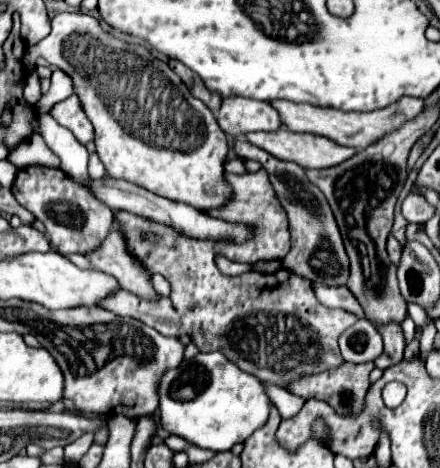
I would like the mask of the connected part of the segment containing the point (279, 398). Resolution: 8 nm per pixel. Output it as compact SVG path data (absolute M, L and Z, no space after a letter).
M264 382L263 384L267 395L278 409L283 420L293 417L303 407L305 400L301 397L286 391L286 389L271 384L270 382Z

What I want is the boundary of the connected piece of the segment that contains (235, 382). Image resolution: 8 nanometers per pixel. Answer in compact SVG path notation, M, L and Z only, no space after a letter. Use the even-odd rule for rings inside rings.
M198 353L192 359L184 359L178 367L164 371L158 385L158 413L162 429L210 451L230 451L236 443L244 443L266 423L270 407L272 403L266 397L262 383L254 375L242 373L222 353Z

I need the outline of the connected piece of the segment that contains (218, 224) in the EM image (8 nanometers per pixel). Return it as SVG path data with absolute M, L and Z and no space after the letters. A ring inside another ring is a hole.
M102 177L102 179L84 181L82 185L88 187L96 197L100 197L100 201L104 201L104 205L108 205L110 209L124 209L124 211L130 211L130 213L148 217L148 219L152 219L156 223L170 225L172 229L176 229L178 233L188 235L188 237L196 237L196 239L232 239L236 243L242 243L242 241L246 241L252 235L252 231L246 225L240 225L240 223L234 223L232 225L232 223L226 223L222 219L212 219L212 217L200 213L198 209L192 209L190 205L168 201L168 199L164 199L160 195L154 195L148 189L142 189L140 185L128 183L124 179Z

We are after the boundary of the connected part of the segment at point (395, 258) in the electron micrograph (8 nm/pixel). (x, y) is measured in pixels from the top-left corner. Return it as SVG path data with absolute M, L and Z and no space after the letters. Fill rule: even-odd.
M394 235L388 237L388 241L386 241L386 249L388 249L390 261L392 261L394 265L398 265L398 263L400 263L400 257L402 257L402 245L394 239Z

